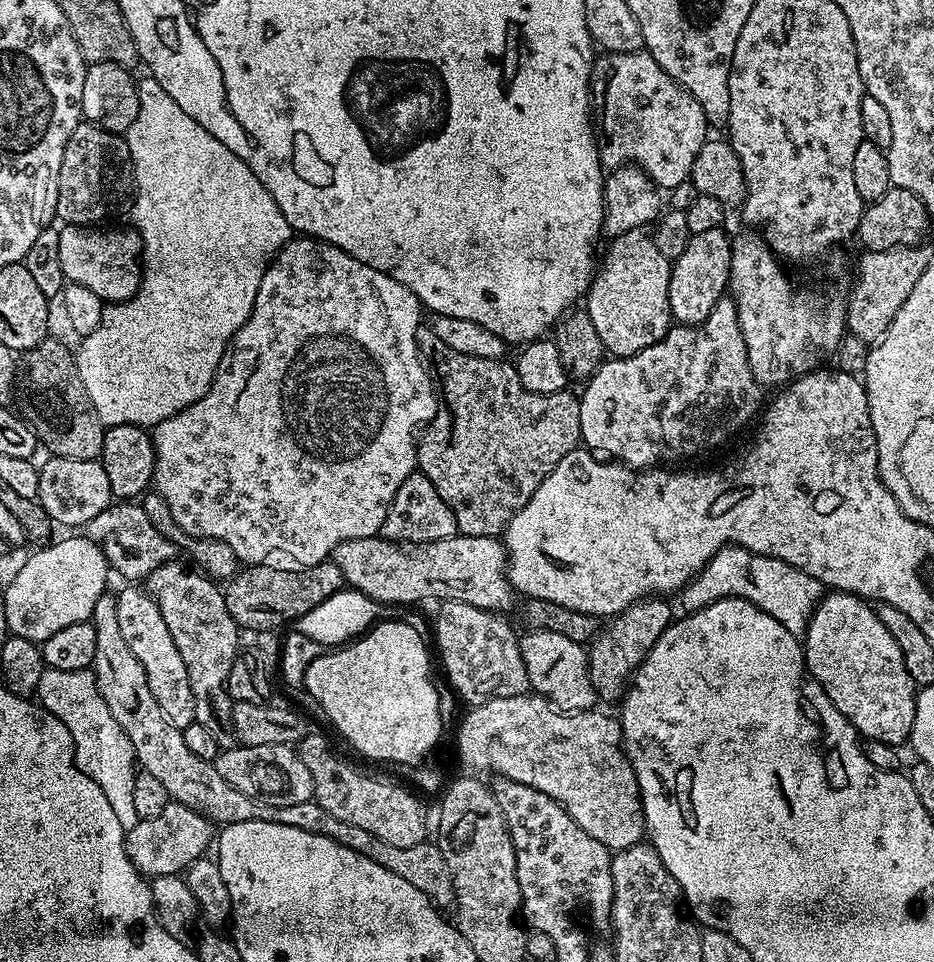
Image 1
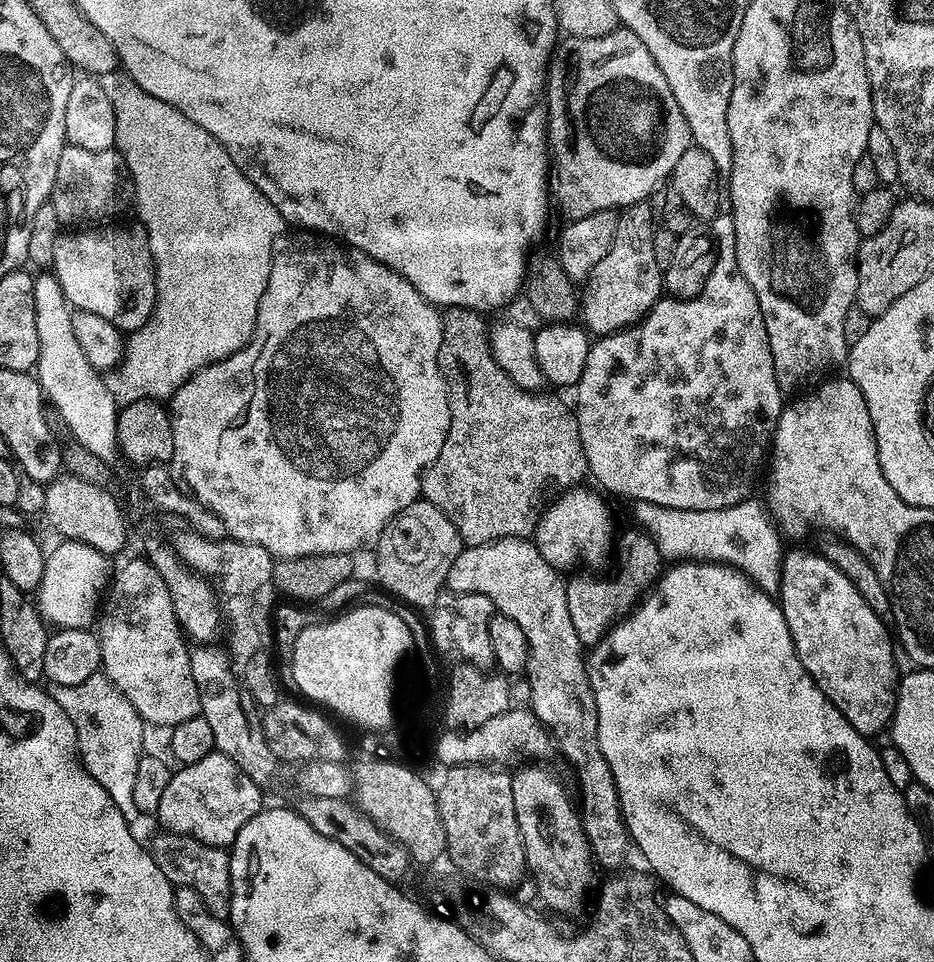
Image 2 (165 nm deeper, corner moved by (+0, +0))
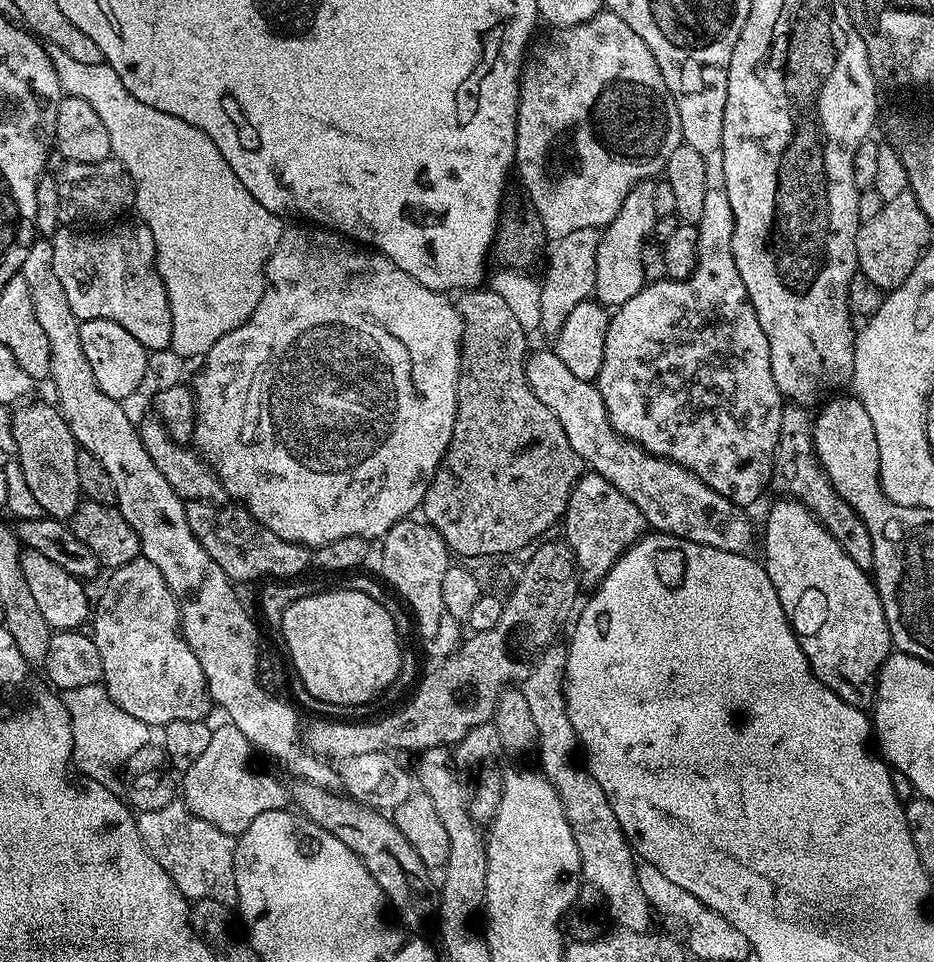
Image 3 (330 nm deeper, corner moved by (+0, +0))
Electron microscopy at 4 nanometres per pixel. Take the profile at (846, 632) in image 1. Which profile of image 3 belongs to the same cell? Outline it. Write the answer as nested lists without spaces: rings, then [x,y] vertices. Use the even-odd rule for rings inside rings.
[[[791,498],[776,499],[780,500],[773,502],[772,509],[769,510],[768,517],[764,520],[764,556],[762,555],[762,563],[764,569],[770,574],[770,582],[774,582],[774,590],[778,590],[778,602],[782,602],[782,610],[798,638],[798,646],[802,646],[802,654],[806,654],[806,658],[817,678],[826,686],[830,686],[830,690],[834,690],[834,694],[838,694],[838,698],[842,698],[842,702],[850,702],[850,706],[855,708],[871,709],[876,702],[876,677],[880,675],[881,666],[886,662],[886,658],[894,648],[892,626],[889,613],[886,611],[885,601],[881,600],[873,577],[865,569],[860,568],[858,562],[853,562],[850,554],[846,554],[846,550],[842,550],[842,546],[838,546],[838,542],[834,542],[832,535],[812,517],[810,510],[806,510],[804,506]]]

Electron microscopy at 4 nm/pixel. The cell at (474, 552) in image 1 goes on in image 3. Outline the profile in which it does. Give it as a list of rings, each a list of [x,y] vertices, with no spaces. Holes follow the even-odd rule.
[[[549,646],[539,653],[540,661],[534,664],[534,667],[523,677],[522,680],[522,691],[526,698],[527,704],[530,705],[530,714],[534,718],[534,726],[536,727],[536,744],[538,749],[540,748],[540,765],[538,765],[539,771],[544,777],[550,781],[556,788],[558,798],[562,802],[564,807],[564,813],[566,818],[570,822],[570,830],[574,834],[574,842],[578,842],[578,858],[580,859],[580,871],[583,879],[589,884],[598,886],[598,890],[604,895],[604,902],[606,905],[606,912],[609,917],[613,916],[617,920],[619,927],[626,932],[646,932],[653,927],[654,924],[654,913],[652,905],[646,902],[646,894],[642,894],[642,886],[638,886],[638,874],[636,873],[636,866],[638,863],[637,857],[634,855],[632,848],[628,845],[627,838],[622,834],[622,826],[618,826],[618,817],[614,815],[614,810],[610,810],[610,802],[608,801],[608,795],[602,790],[602,786],[598,786],[598,782],[594,777],[588,773],[587,767],[581,766],[580,768],[576,765],[576,760],[572,757],[572,751],[577,751],[578,741],[576,739],[576,731],[574,726],[570,726],[570,718],[568,717],[568,711],[566,710],[566,698],[564,697],[564,657],[566,655],[563,647],[556,648],[557,646]]]

